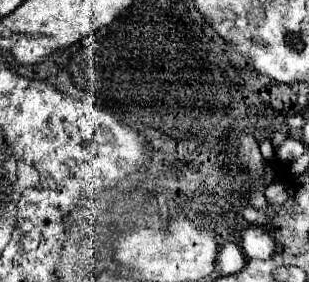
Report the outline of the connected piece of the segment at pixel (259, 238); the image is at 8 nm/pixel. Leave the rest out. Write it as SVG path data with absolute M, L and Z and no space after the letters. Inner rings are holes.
M251 225L249 229L245 229L243 233L243 241L241 241L243 253L247 257L259 257L259 259L271 259L273 255L273 237L267 235L267 231L263 227L255 227Z

